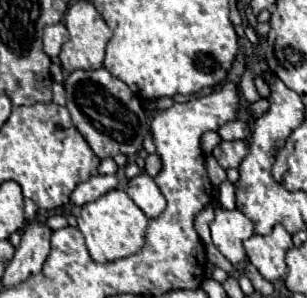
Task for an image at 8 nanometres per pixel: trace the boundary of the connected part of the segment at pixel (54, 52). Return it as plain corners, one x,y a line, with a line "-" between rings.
52,24
44,28
44,52
50,58
56,58
60,54
60,48
66,40
68,40
68,30
64,24

